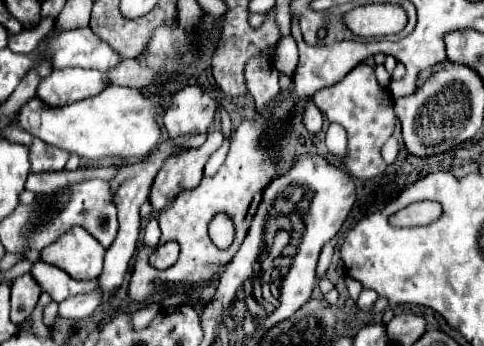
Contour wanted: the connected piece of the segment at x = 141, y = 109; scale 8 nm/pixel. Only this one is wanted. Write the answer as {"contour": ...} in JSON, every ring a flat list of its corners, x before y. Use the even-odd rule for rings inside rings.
{"contour":[[110,85,94,97,86,97,62,107,48,107,40,99,30,99,18,113,18,123,24,131,40,137,42,141,70,151,82,159,130,159,146,157,162,139,160,125,156,121,164,99,160,93,146,95,140,89]]}

